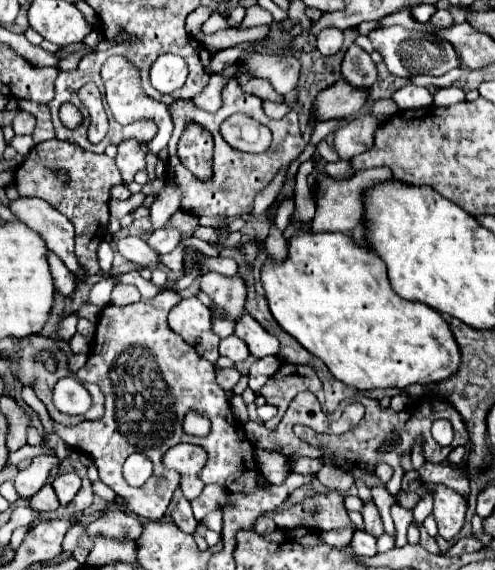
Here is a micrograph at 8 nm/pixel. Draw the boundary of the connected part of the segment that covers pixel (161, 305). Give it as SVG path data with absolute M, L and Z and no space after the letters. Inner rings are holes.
M160 293L152 299L140 299L138 303L130 303L126 307L108 305L106 309L102 309L100 321L96 325L96 339L94 339L94 347L92 347L94 353L90 353L86 365L80 369L80 379L86 383L96 383L102 389L102 393L106 395L106 413L100 421L84 421L76 427L56 425L56 433L66 441L68 447L74 447L74 449L80 449L80 451L92 455L94 465L98 467L98 473L100 473L100 481L104 481L110 489L114 489L124 499L128 511L136 513L138 517L150 519L150 521L162 519L162 515L166 513L166 507L172 499L172 487L176 489L180 485L180 475L166 471L160 463L160 455L168 447L172 447L174 441L200 445L208 453L208 461L200 471L200 479L204 483L220 483L222 487L226 487L228 503L234 505L234 507L224 507L222 541L224 541L224 547L236 547L238 531L254 531L254 523L260 515L266 515L266 513L278 509L296 487L310 483L312 477L292 471L282 485L268 485L268 487L256 485L258 467L256 467L256 459L254 459L254 445L246 439L242 425L236 425L236 419L230 411L230 403L228 403L224 391L216 383L214 365L208 363L206 359L202 359L200 355L196 355L196 351L180 335L176 335L166 323L168 311L178 301L180 301L178 293ZM188 409L204 411L210 417L212 431L208 437L192 437L182 431L182 417L186 415ZM142 451L154 463L154 475L142 487L134 489L124 481L122 465L130 453L142 453Z

